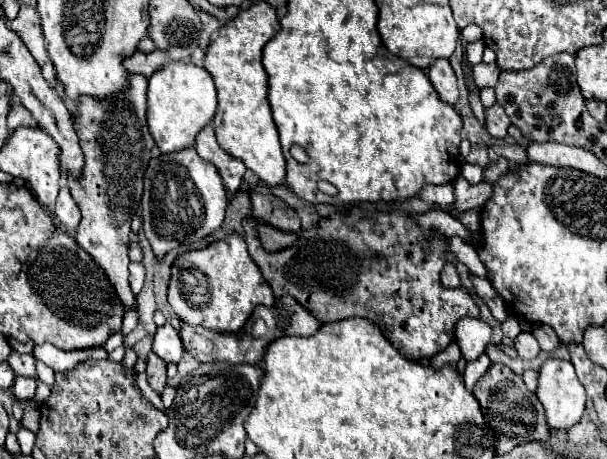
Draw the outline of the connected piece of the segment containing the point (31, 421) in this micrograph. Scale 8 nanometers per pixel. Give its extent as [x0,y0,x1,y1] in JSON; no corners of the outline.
[21,403,39,433]

